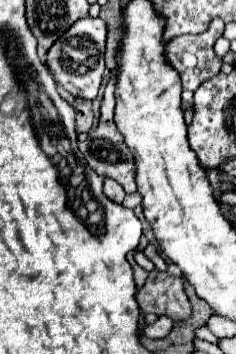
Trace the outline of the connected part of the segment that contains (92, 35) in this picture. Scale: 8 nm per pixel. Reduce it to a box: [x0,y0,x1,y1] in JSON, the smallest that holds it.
[47,18,107,100]

